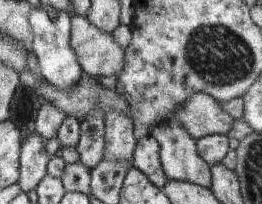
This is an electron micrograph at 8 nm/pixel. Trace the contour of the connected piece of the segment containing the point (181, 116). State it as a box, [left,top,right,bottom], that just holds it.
[169,92,234,140]

